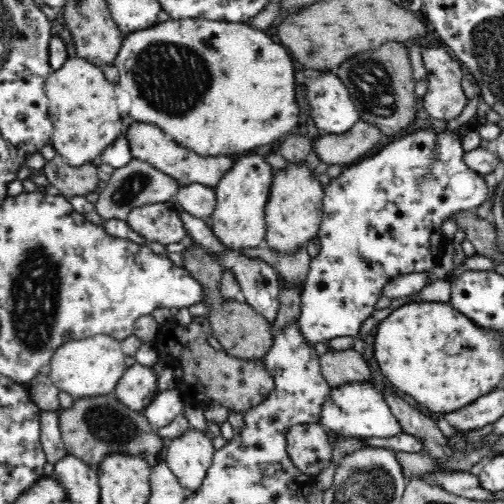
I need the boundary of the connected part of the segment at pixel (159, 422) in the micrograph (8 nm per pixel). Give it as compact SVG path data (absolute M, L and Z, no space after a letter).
M178 389L159 391L152 403L142 412L152 428L162 428L169 426L179 415L182 415L185 405Z

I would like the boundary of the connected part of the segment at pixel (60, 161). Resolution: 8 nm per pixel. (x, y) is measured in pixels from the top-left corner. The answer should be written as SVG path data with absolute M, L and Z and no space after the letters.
M56 154L54 158L46 161L42 169L44 175L41 181L67 198L85 196L89 192L98 191L100 178L96 173L96 166L91 162L73 167L62 155Z

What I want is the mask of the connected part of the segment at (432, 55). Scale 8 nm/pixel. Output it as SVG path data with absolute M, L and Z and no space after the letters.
M430 44L422 48L428 87L423 96L423 108L430 117L452 120L462 114L468 98L462 89L462 63L454 60L442 47Z

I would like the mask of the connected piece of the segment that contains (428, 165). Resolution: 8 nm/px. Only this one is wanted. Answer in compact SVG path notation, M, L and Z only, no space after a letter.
M417 127L413 133L393 140L374 154L365 156L360 161L345 166L338 178L331 180L330 184L324 186L323 190L323 215L318 230L318 240L320 240L320 250L311 260L309 273L306 282L301 286L301 314L297 323L303 339L310 345L328 343L332 338L338 336L358 336L359 328L368 316L372 315L376 303L381 297L381 288L402 274L412 272L430 272L438 268L439 261L442 260L443 253L446 252L448 236L442 232L442 224L454 216L456 212L473 213L487 198L488 189L484 176L476 172L464 162L464 147L462 147L462 136L456 130L435 131L434 129L420 129Z

